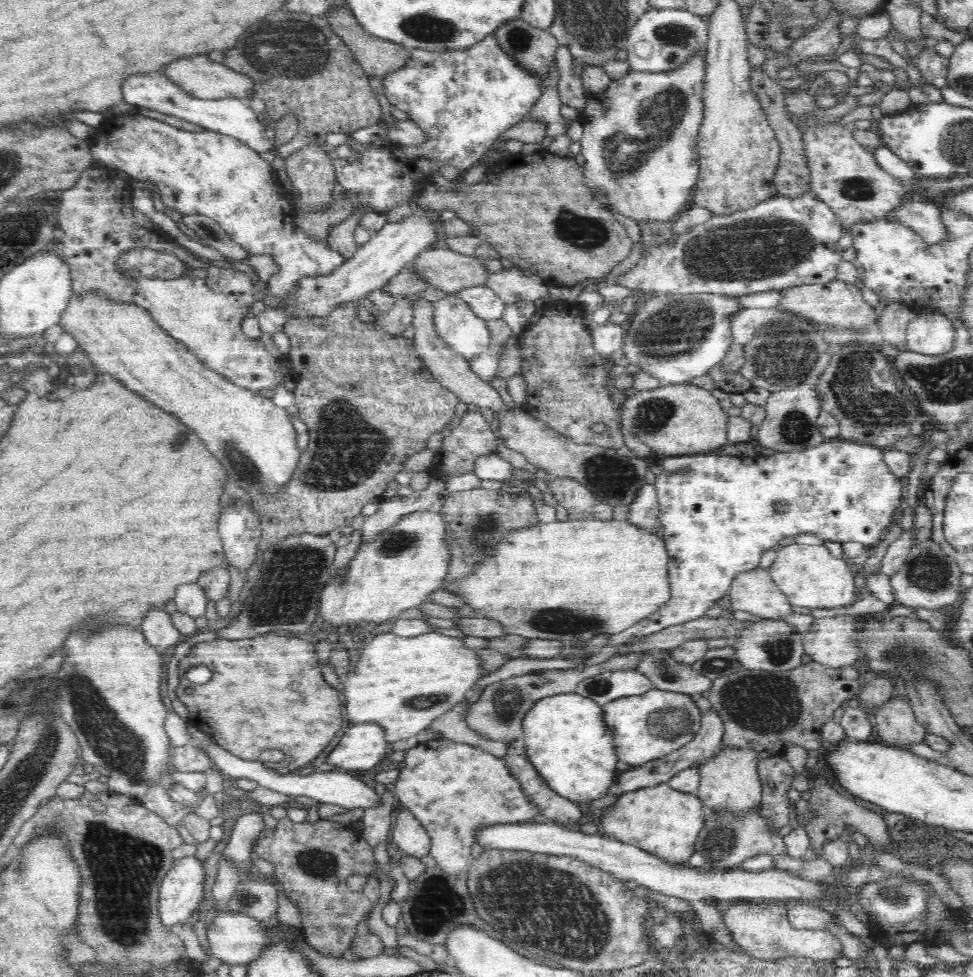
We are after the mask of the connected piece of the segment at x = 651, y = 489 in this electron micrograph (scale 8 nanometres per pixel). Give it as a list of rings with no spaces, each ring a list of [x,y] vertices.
[[[644,483],[629,506],[630,523],[660,533],[661,522],[659,521],[659,500],[655,485]]]

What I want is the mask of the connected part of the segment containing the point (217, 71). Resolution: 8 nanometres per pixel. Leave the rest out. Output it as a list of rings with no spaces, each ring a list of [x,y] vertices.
[[[192,56],[192,58],[180,58],[174,60],[172,64],[164,66],[164,70],[168,79],[172,79],[176,85],[180,85],[188,95],[198,97],[202,100],[218,100],[226,97],[241,98],[247,102],[251,97],[256,96],[254,90],[254,81],[249,75],[236,72],[232,68],[228,68],[223,63],[212,62],[206,56]]]

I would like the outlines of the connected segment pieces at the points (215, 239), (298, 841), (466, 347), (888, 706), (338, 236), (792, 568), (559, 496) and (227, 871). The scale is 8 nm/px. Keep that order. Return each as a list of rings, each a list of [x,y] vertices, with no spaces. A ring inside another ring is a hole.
[[[203,214],[181,215],[182,222],[188,228],[192,228],[201,238],[202,242],[206,243],[206,246],[218,250],[224,257],[227,256],[227,258],[232,258],[233,261],[242,262],[242,260],[246,260],[250,255],[240,244],[236,244],[212,218],[208,218],[208,216]]]
[[[287,817],[278,820],[276,828],[264,831],[253,846],[255,857],[274,864],[272,881],[298,908],[302,920],[302,938],[317,952],[333,958],[342,958],[343,952],[350,948],[354,937],[359,935],[357,929],[368,918],[374,904],[380,898],[379,876],[377,876],[377,866],[374,865],[373,850],[351,825],[342,825],[325,819],[320,819],[314,824],[307,821],[296,824]],[[352,874],[360,874],[368,878],[366,888],[359,894],[354,894],[346,887],[346,880]]]
[[[448,293],[432,305],[438,337],[459,356],[472,361],[482,353],[493,351],[487,321],[478,318],[457,293]]]
[[[902,697],[890,698],[884,706],[876,708],[879,743],[909,750],[912,744],[920,744],[927,735],[927,729],[917,720],[911,704]]]
[[[362,206],[356,209],[352,216],[342,221],[342,224],[330,228],[326,242],[331,248],[339,251],[344,261],[350,260],[356,252],[358,246],[354,241],[354,229],[359,225],[360,219],[369,211],[371,211],[369,206]]]
[[[793,543],[777,549],[776,560],[769,573],[794,606],[804,608],[834,608],[852,605],[858,600],[859,590],[854,583],[855,570],[849,560],[834,557],[824,545]]]
[[[550,476],[548,487],[553,497],[559,502],[560,507],[567,509],[570,519],[612,519],[612,514],[614,514],[612,506],[598,500],[596,494],[580,482],[572,478]]]
[[[222,859],[219,863],[218,876],[212,888],[212,898],[218,914],[230,912],[228,902],[232,896],[236,895],[237,887],[240,884],[240,869],[236,867],[234,861]]]

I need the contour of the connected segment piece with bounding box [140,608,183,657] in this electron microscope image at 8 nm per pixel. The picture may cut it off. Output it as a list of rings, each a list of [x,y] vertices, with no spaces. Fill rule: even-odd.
[[[164,608],[151,611],[142,620],[140,631],[163,657],[169,657],[172,649],[183,638],[181,632],[172,624],[171,616],[164,611]]]

